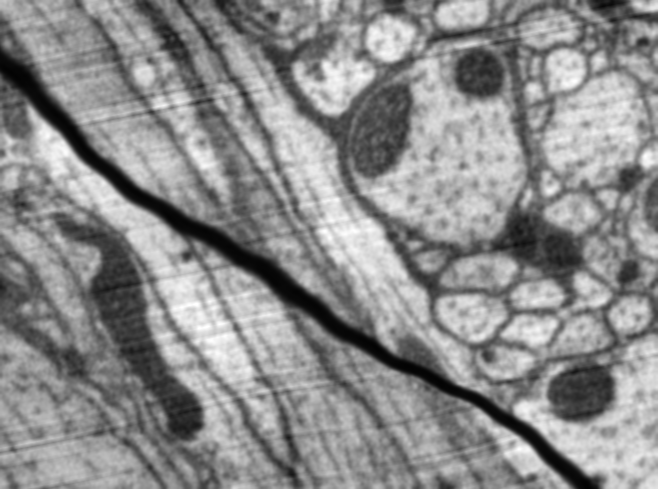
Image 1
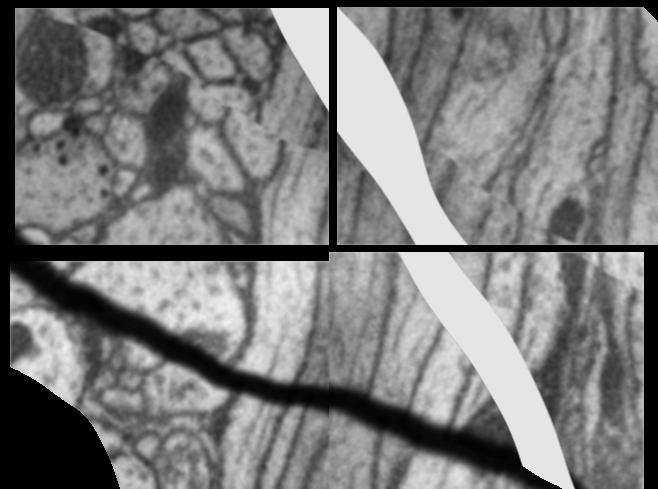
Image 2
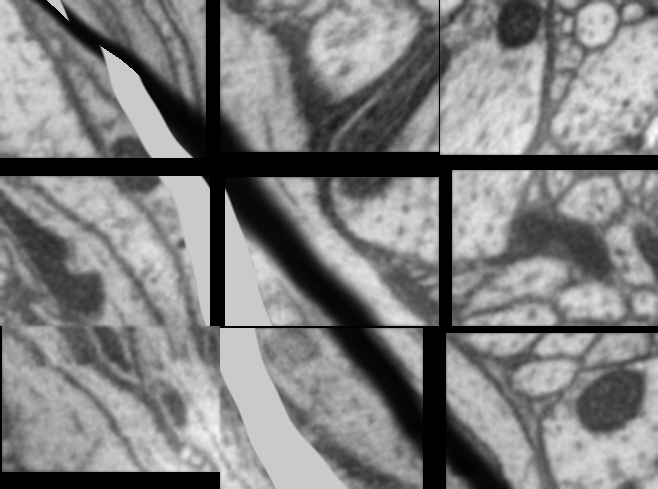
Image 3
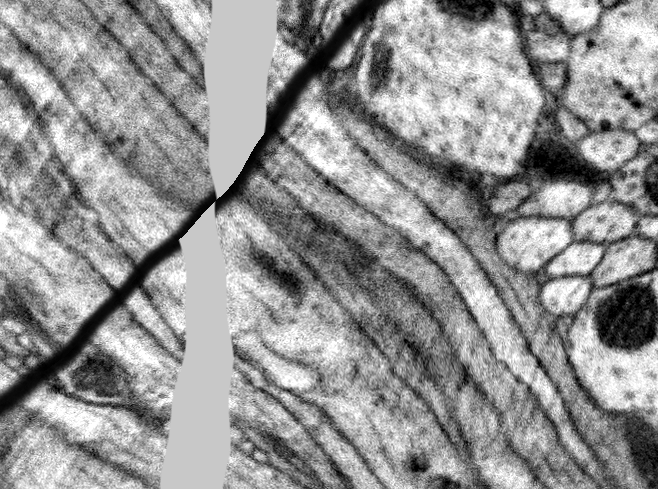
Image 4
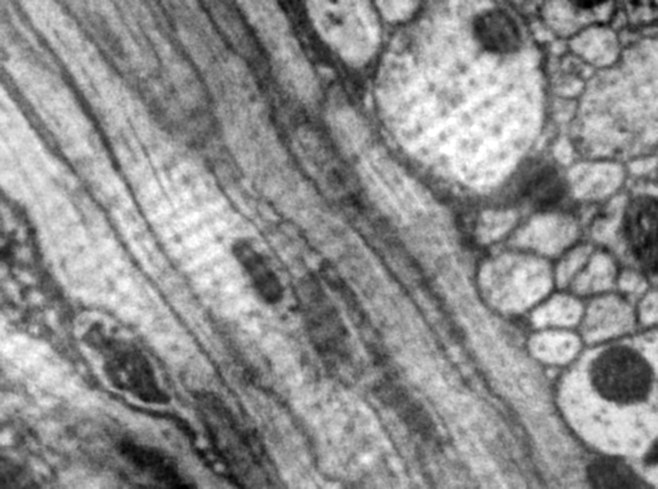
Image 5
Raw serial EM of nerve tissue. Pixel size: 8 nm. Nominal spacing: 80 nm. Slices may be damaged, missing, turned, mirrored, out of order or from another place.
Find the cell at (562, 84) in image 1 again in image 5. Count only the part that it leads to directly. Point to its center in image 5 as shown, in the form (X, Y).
(599, 45)

